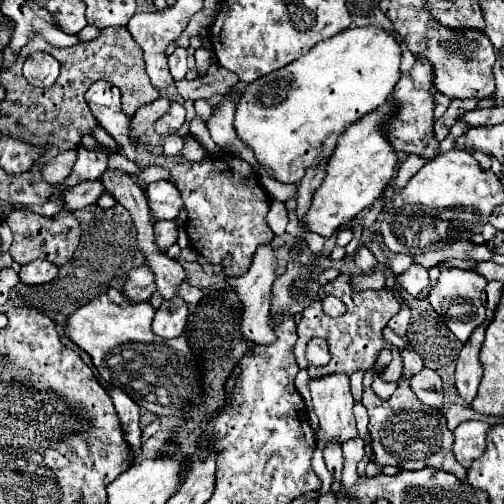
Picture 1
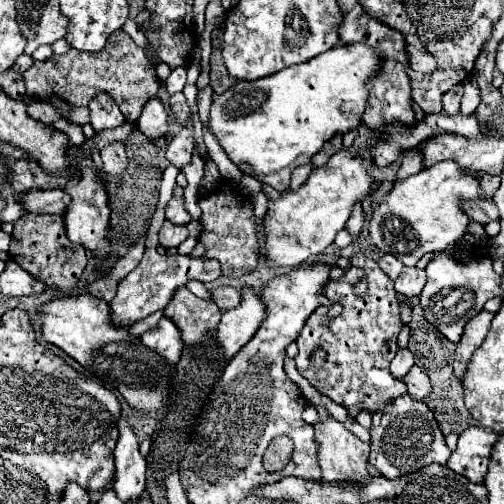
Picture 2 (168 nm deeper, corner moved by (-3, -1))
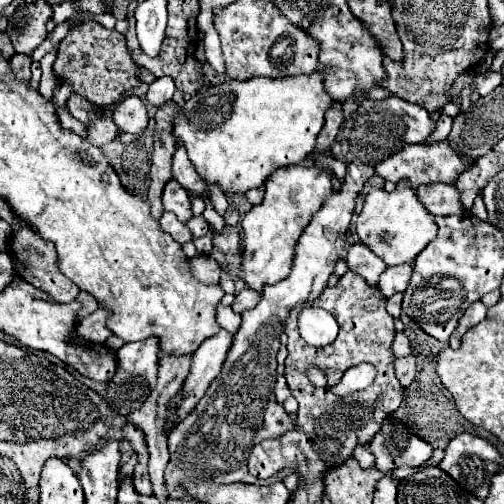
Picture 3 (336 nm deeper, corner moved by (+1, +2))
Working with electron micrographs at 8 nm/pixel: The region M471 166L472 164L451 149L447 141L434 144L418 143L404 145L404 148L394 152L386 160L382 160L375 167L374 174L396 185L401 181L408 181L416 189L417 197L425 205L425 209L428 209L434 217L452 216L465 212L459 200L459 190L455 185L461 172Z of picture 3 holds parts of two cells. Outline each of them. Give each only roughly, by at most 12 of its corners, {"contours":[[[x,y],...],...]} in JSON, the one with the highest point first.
{"contours":[[[447,141],[407,144],[375,167],[396,185],[456,185],[472,164]],[[455,185],[418,186],[417,197],[436,216],[461,215]]]}

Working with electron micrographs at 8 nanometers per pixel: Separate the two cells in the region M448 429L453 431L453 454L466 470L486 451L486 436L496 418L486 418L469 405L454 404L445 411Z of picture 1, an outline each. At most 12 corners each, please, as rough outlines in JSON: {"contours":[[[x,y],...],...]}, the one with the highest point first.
{"contours":[[[454,404],[444,413],[448,429],[454,431],[470,419],[496,424],[469,405]],[[488,421],[453,431],[453,454],[466,470],[486,451]]]}

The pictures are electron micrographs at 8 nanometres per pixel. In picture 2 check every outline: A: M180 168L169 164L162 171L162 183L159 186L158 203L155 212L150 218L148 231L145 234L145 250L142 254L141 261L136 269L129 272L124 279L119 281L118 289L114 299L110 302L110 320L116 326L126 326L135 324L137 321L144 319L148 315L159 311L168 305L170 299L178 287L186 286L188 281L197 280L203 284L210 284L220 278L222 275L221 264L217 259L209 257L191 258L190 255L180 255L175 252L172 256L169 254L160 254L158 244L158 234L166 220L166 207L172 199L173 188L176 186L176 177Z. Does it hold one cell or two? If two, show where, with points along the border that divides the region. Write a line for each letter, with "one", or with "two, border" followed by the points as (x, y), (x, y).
A: one

